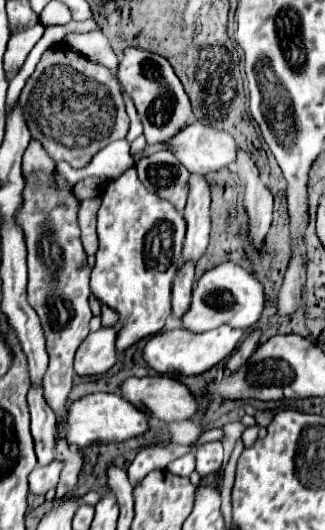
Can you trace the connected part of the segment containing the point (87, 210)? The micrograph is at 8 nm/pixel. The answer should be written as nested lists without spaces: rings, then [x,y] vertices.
[[[89,198],[83,202],[79,210],[79,228],[81,228],[81,240],[85,242],[85,252],[91,256],[97,252],[99,242],[97,242],[97,212],[99,212],[101,200],[99,198]]]

